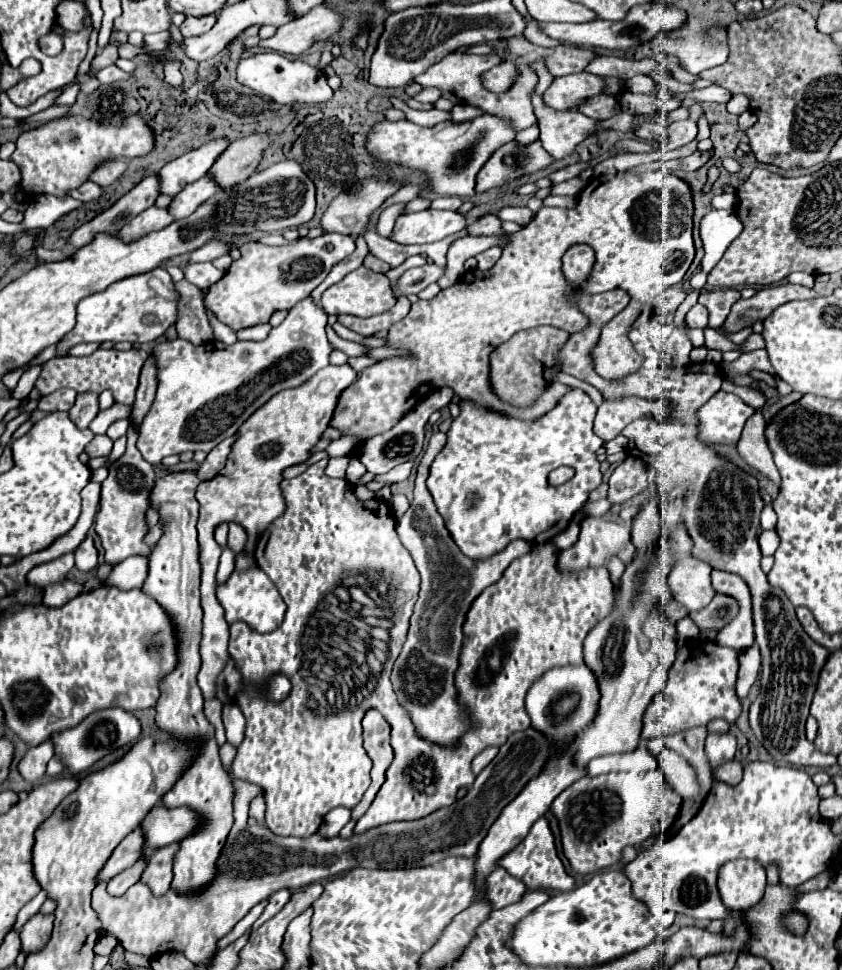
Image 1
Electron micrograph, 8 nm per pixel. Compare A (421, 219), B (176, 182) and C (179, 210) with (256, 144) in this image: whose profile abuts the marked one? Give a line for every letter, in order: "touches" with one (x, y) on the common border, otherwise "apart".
A: apart
B: touches (217, 157)
C: touches (213, 180)

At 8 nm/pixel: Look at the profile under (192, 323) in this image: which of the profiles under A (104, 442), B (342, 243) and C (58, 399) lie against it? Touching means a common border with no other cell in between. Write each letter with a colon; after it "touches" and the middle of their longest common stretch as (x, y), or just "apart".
A: apart
B: touches (203, 300)
C: apart

